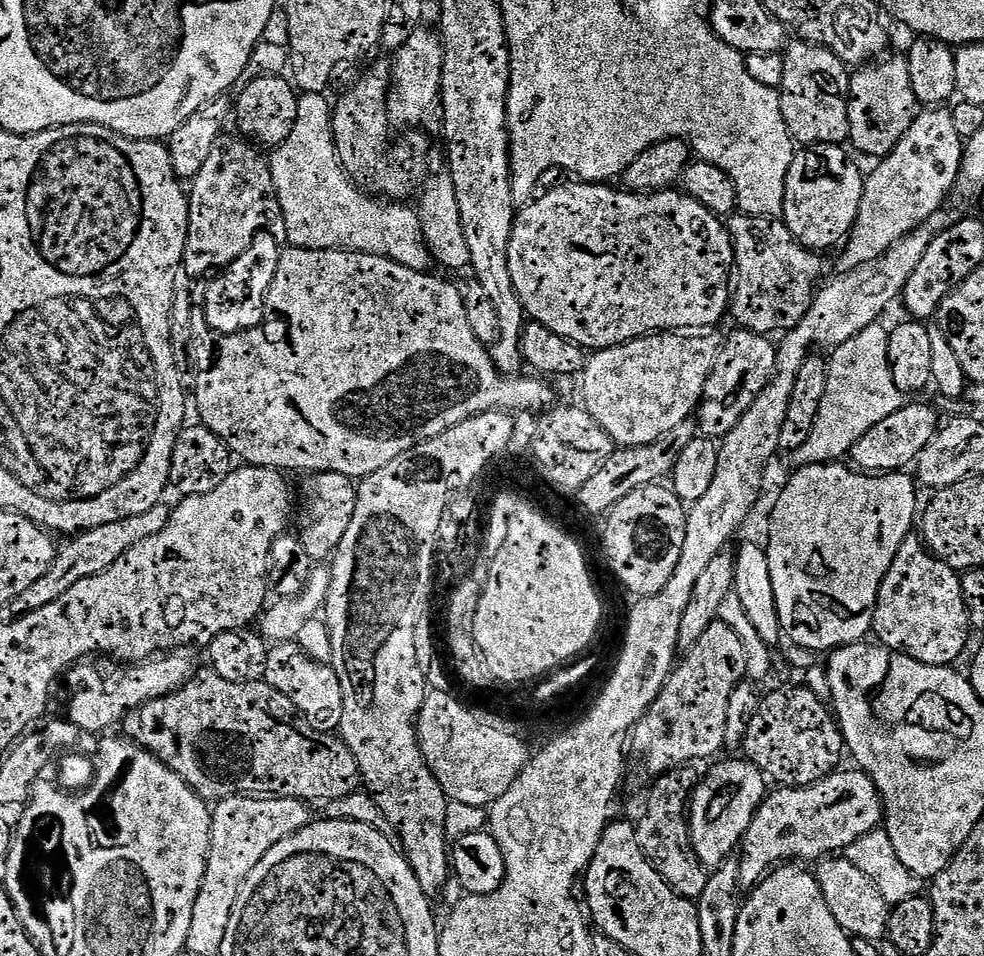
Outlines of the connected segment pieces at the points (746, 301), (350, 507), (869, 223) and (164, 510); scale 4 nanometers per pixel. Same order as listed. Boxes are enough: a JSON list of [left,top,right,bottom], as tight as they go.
[[722,213,820,336],[292,472,357,564],[838,106,964,273],[49,502,171,592]]

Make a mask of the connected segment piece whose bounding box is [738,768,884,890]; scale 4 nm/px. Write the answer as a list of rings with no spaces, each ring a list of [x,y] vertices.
[[[859,768],[839,769],[808,787],[779,787],[771,791],[761,805],[764,807],[756,824],[750,824],[750,838],[743,838],[748,848],[740,848],[740,858],[746,864],[739,866],[738,883],[741,889],[750,890],[762,882],[774,868],[789,862],[818,862],[826,857],[844,852],[856,840],[864,837],[883,823],[883,800],[872,778]]]

